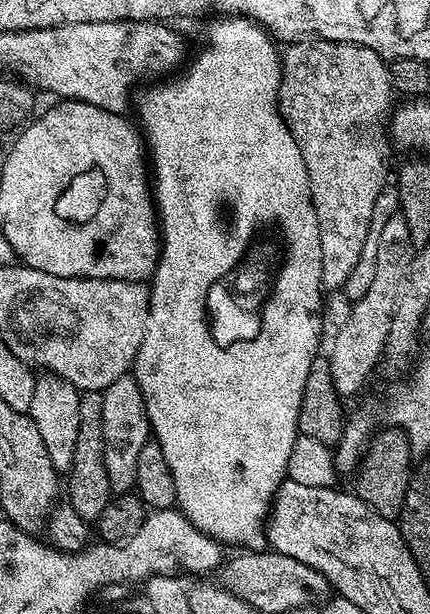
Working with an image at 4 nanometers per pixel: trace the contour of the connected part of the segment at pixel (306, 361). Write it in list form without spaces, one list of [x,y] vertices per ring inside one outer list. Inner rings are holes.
[[[224,16],[215,18],[207,28],[207,45],[199,52],[199,60],[191,64],[191,69],[187,72],[187,77],[180,84],[171,84],[168,88],[160,90],[156,96],[151,96],[147,100],[147,109],[143,112],[143,124],[145,134],[149,143],[149,160],[153,165],[153,196],[157,201],[157,214],[161,219],[161,255],[159,263],[155,265],[154,275],[150,277],[149,287],[151,290],[151,309],[149,310],[149,322],[145,326],[145,338],[141,342],[139,352],[135,356],[133,365],[133,375],[137,386],[143,395],[147,417],[151,423],[153,439],[161,446],[165,453],[165,458],[169,462],[169,470],[173,474],[173,486],[177,486],[176,505],[197,530],[209,534],[214,540],[218,540],[224,546],[230,544],[240,544],[238,547],[243,550],[259,550],[265,544],[265,521],[271,514],[271,501],[274,500],[277,490],[287,479],[287,463],[289,456],[293,454],[293,444],[295,439],[300,436],[299,430],[299,411],[301,410],[301,398],[305,394],[305,380],[309,378],[309,370],[313,362],[320,355],[319,335],[323,332],[323,320],[319,317],[319,311],[323,308],[324,286],[321,278],[321,234],[319,233],[319,223],[317,214],[313,210],[313,198],[309,190],[309,174],[305,170],[305,158],[301,158],[301,150],[293,138],[293,134],[287,129],[287,123],[279,113],[279,84],[283,81],[283,66],[281,63],[281,52],[277,47],[276,41],[267,35],[267,31],[260,28],[258,24],[251,20],[245,20],[242,16]],[[159,276],[199,276],[199,292],[186,292],[183,284],[179,280],[162,280]]]

